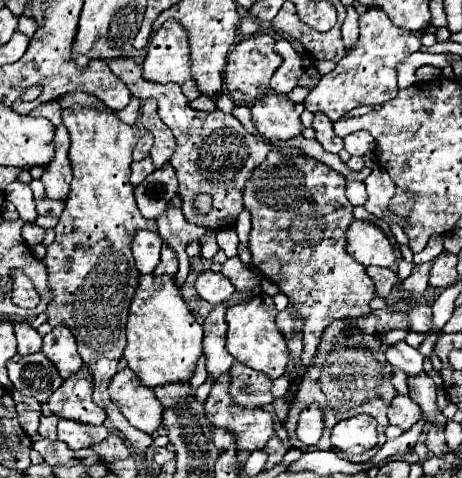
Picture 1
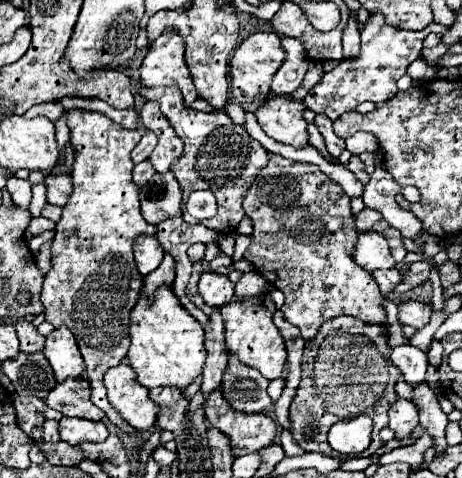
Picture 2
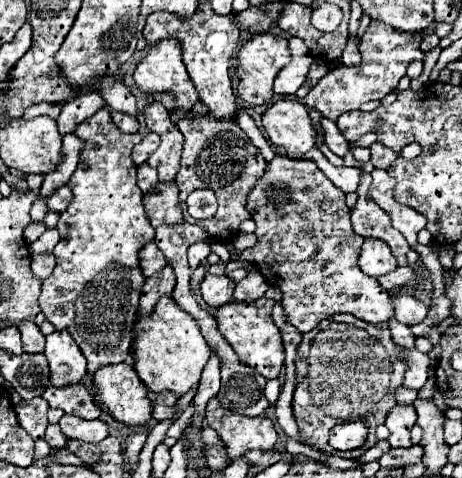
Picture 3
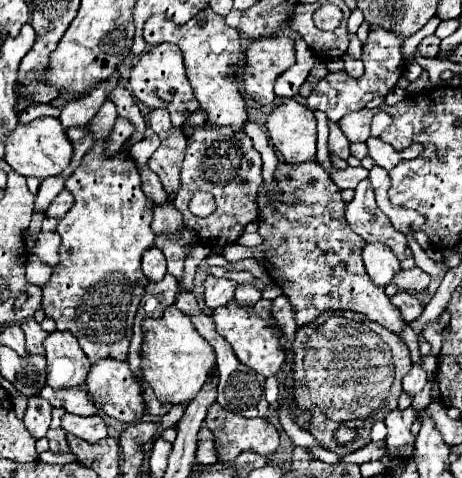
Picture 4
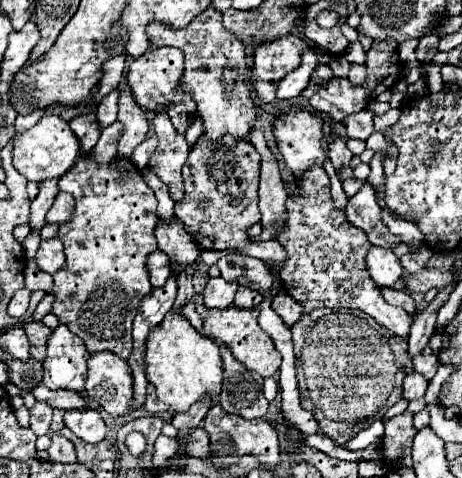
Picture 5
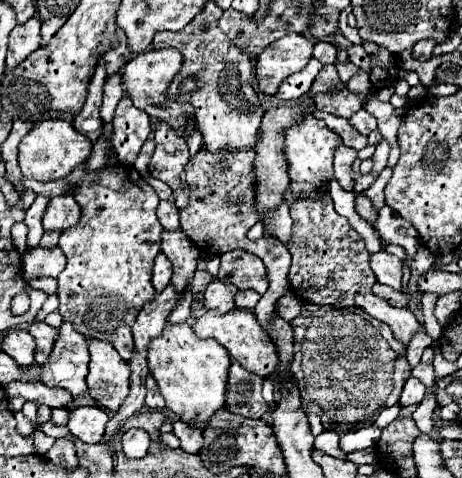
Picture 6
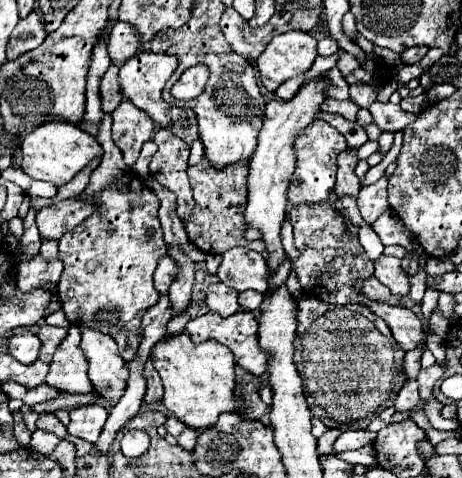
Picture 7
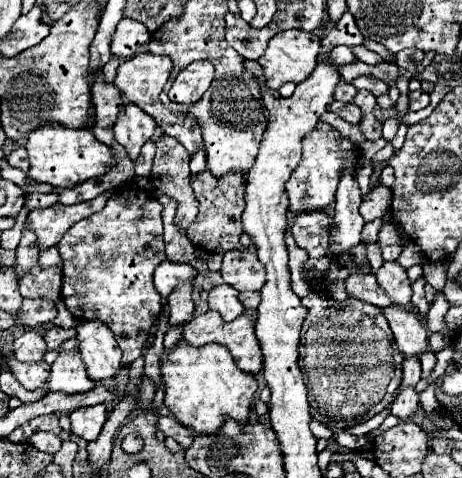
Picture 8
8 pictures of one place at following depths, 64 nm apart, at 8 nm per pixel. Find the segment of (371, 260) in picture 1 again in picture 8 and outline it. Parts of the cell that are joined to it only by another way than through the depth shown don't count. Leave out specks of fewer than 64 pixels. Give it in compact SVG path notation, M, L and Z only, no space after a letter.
M384 262L382 268L376 272L376 278L378 278L380 288L386 292L386 296L390 296L390 300L396 306L410 304L412 288L410 288L410 280L406 276L406 270L402 266L398 266L396 262Z

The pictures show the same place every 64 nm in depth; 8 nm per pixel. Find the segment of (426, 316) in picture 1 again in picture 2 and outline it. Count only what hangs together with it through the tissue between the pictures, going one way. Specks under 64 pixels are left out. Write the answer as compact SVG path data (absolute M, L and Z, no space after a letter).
M404 300L398 304L398 320L400 324L410 324L414 328L422 328L428 324L432 308L418 300Z

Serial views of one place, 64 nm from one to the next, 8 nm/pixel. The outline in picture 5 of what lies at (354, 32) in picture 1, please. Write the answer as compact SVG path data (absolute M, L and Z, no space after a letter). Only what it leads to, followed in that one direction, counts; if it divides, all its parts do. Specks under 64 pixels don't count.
M352 64L352 68L350 68L350 74L348 74L348 80L350 80L352 84L356 84L356 86L364 84L364 80L366 80L366 66Z

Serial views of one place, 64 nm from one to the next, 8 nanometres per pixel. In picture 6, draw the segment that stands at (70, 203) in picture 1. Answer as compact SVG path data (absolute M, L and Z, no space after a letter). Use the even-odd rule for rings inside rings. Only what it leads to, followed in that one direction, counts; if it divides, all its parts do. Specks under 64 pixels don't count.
M116 72L114 76L108 76L104 82L104 102L100 108L100 116L104 122L110 122L116 110L116 104L120 102L120 98L124 96L122 86L120 86L120 74ZM122 164L90 174L80 166L68 178L48 184L22 178L22 186L24 190L44 190L46 196L62 194L68 186L78 188L74 194L84 210L82 218L76 226L64 230L58 242L66 256L66 268L58 276L58 312L80 334L106 338L124 360L130 360L134 354L132 324L140 308L156 298L152 262L160 252L164 232L156 218L158 194L134 168Z

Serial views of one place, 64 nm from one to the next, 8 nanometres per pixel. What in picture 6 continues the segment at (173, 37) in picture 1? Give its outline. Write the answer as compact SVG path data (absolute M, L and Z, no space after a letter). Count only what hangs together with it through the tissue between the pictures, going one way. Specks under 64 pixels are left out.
M174 48L146 50L146 52L134 56L128 64L124 64L124 68L122 68L122 86L124 86L126 94L130 96L130 100L134 102L134 106L144 110L154 122L166 120L166 124L170 124L176 130L178 136L190 138L194 128L196 128L194 126L194 108L192 108L192 104L180 104L180 102L166 100L166 88L172 82L172 78L178 74L180 66L182 66L182 56Z

